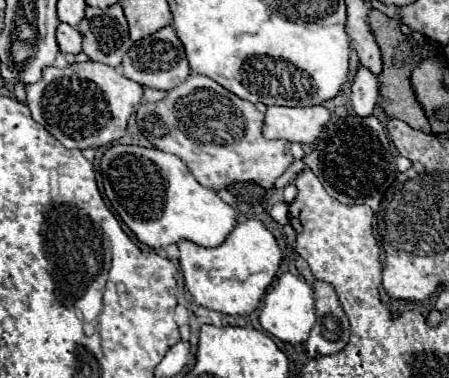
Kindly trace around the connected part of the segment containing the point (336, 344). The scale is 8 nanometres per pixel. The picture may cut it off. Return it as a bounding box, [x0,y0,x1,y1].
[305,281,349,357]

